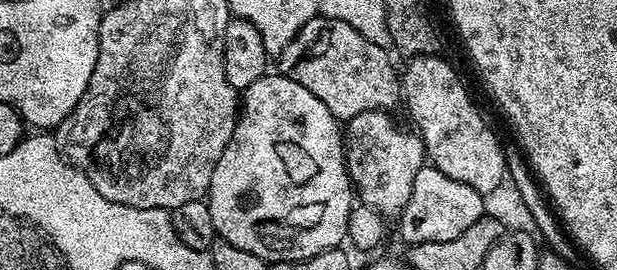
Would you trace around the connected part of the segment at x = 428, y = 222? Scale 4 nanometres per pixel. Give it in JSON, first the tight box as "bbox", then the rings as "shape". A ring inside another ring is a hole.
{"bbox":[400,163,485,246],"shape":[[[426,163],[418,171],[414,179],[414,188],[410,190],[410,200],[400,212],[400,237],[405,246],[418,243],[446,243],[446,239],[454,239],[467,231],[480,217],[485,216],[485,194],[474,191],[474,187],[466,187],[466,183],[458,183],[458,179],[450,179],[450,175],[442,175],[430,163]]]}

